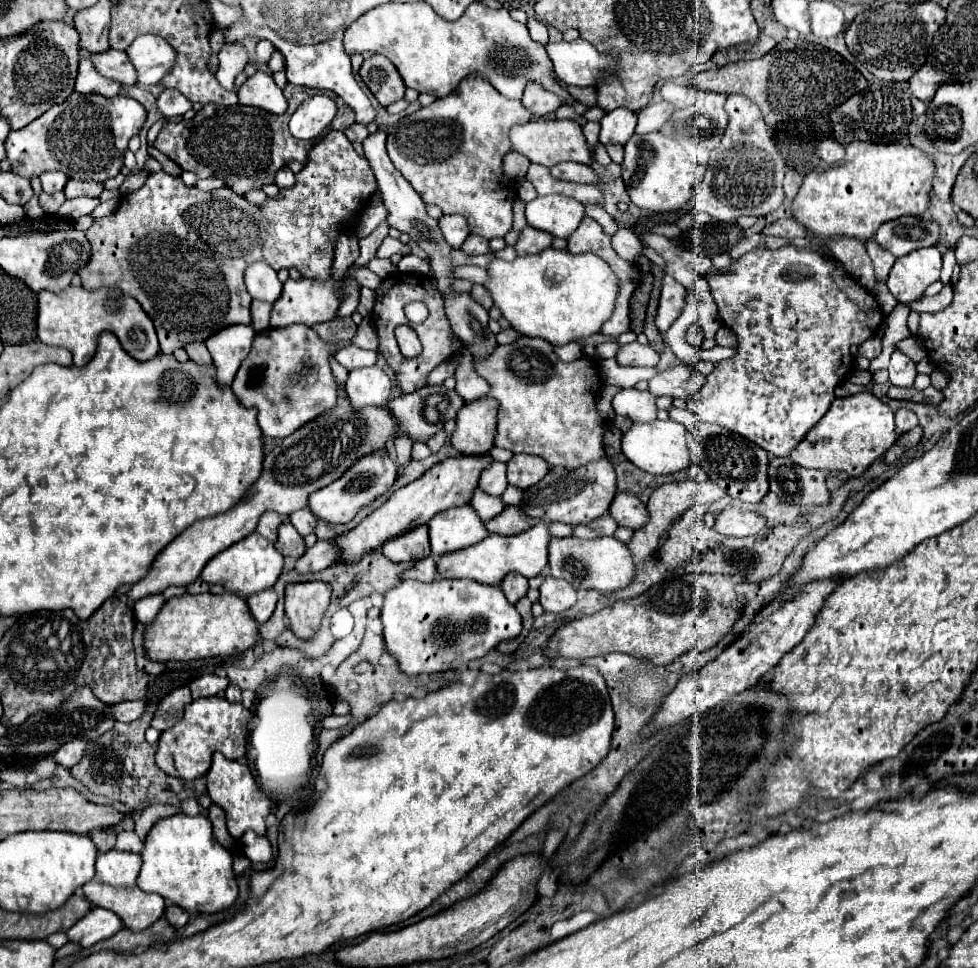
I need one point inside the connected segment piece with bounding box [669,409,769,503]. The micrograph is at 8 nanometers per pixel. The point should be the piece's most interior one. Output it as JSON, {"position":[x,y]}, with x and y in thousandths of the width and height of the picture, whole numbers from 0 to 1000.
{"position":[749,477]}

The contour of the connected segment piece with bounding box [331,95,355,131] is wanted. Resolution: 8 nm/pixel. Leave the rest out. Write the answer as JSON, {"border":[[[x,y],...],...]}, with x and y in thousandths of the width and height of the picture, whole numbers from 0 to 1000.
{"border":[[[345,98],[340,100],[340,104],[345,106],[345,119],[340,121],[338,129],[340,129],[340,133],[353,135],[357,129],[361,129],[361,127],[363,127],[363,119],[361,119],[361,117],[359,117],[359,113],[351,106],[351,102],[347,102]]]}

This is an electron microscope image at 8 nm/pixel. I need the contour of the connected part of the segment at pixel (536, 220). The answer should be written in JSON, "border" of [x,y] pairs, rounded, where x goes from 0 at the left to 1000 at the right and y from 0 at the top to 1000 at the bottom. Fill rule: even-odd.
{"border":[[[555,201],[539,210],[539,230],[545,237],[580,247],[598,224],[596,210],[578,201]]]}

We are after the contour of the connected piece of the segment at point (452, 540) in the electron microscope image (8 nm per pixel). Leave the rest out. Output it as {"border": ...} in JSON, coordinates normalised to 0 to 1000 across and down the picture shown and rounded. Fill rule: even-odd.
{"border":[[[482,522],[463,524],[447,530],[439,538],[441,573],[451,575],[455,571],[478,567],[500,553]]]}

